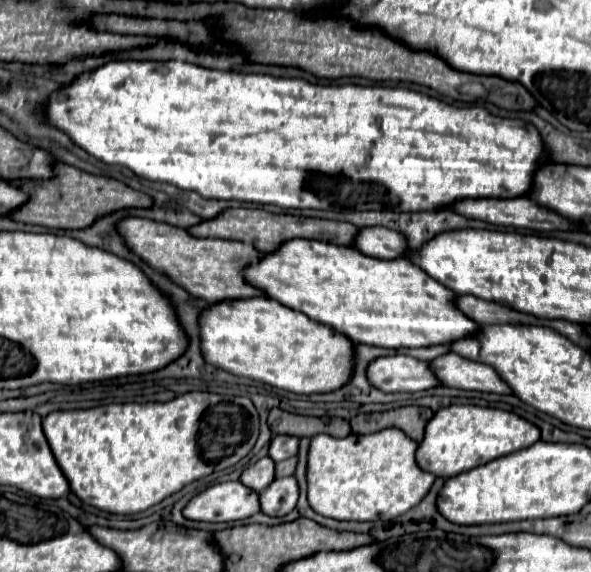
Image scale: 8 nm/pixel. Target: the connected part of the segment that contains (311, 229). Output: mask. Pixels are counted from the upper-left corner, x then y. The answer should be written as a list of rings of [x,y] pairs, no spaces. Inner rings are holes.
[[[227,209],[219,217],[203,221],[195,227],[189,229],[193,237],[213,237],[213,239],[233,239],[233,241],[243,241],[251,243],[263,253],[273,253],[281,247],[281,243],[289,239],[317,239],[317,241],[327,241],[335,245],[345,245],[353,247],[353,239],[359,233],[359,227],[353,223],[343,223],[343,221],[327,221],[327,219],[307,219],[307,217],[293,217],[289,213],[269,213],[263,209]]]

